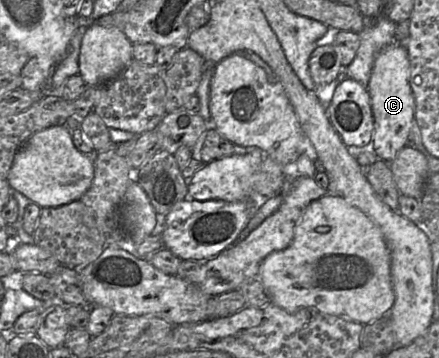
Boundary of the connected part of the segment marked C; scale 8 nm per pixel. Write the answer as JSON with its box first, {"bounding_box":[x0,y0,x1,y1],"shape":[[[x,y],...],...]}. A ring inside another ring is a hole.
{"bounding_box":[367,43,415,162],"shape":[[[396,43],[383,48],[376,56],[367,85],[374,117],[371,149],[379,160],[391,162],[407,145],[415,118],[415,99],[409,82],[410,63],[407,49]]]}

